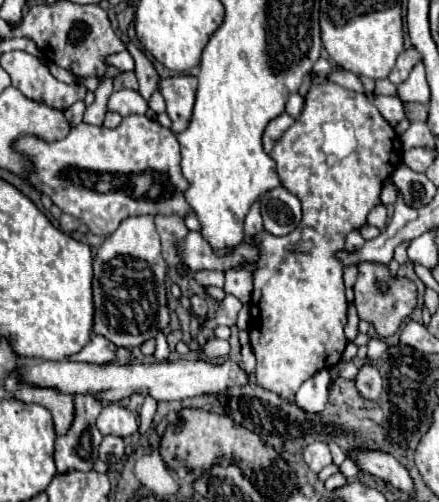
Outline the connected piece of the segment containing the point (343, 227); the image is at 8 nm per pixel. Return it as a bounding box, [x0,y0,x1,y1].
[250,84,402,398]

